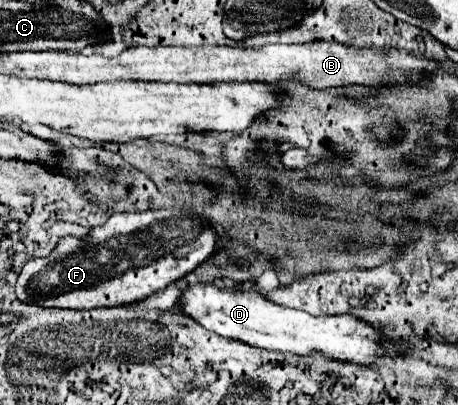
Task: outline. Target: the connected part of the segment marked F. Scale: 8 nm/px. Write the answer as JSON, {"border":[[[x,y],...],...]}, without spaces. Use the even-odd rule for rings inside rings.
{"border":[[[174,207],[148,209],[142,213],[114,213],[104,225],[92,227],[84,237],[62,237],[48,257],[30,259],[18,275],[16,297],[24,303],[58,309],[96,309],[128,305],[186,277],[208,257],[212,257],[218,245],[226,245],[226,237],[224,233],[218,233],[208,215]]]}

